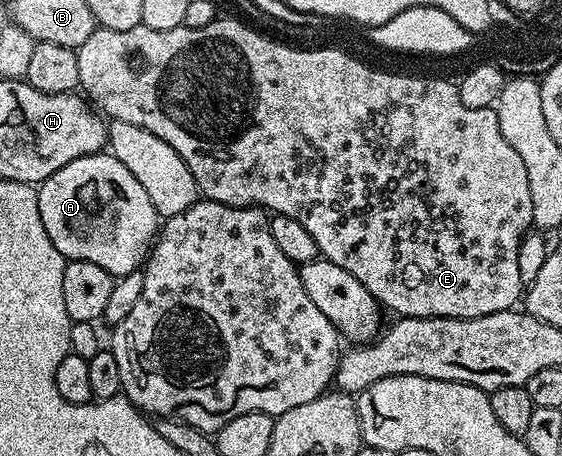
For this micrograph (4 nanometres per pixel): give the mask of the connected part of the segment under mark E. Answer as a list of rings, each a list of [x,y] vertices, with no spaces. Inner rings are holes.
[[[219,17],[213,19],[208,25],[204,25],[204,29],[192,29],[185,25],[163,31],[148,29],[144,26],[132,29],[98,27],[92,33],[92,37],[88,37],[88,41],[84,41],[84,45],[80,45],[76,49],[79,61],[78,87],[81,94],[103,116],[109,117],[111,120],[128,121],[128,125],[140,125],[144,129],[148,129],[148,133],[156,133],[156,137],[160,137],[160,141],[168,141],[168,145],[172,145],[172,149],[176,149],[176,153],[180,153],[180,157],[184,157],[188,169],[192,169],[192,177],[196,177],[196,185],[205,198],[233,207],[257,205],[274,215],[292,217],[292,221],[300,221],[300,225],[304,225],[304,229],[308,229],[312,241],[316,241],[319,256],[332,261],[332,265],[340,265],[340,269],[348,269],[348,273],[352,273],[352,277],[356,277],[356,281],[360,281],[360,285],[364,285],[364,289],[368,289],[368,293],[372,293],[372,297],[376,297],[376,301],[381,303],[387,312],[395,311],[393,313],[395,316],[408,319],[471,319],[472,317],[488,317],[488,313],[500,313],[517,308],[524,295],[517,258],[521,241],[531,230],[534,221],[532,189],[528,189],[528,173],[524,170],[524,161],[520,161],[516,149],[512,149],[512,145],[508,145],[508,141],[504,141],[504,133],[500,133],[497,110],[494,107],[468,109],[468,105],[464,105],[464,101],[460,101],[457,82],[451,81],[449,83],[446,79],[421,79],[418,75],[397,75],[394,71],[377,71],[376,68],[369,67],[368,64],[361,63],[358,59],[353,59],[348,52],[337,51],[334,47],[318,47],[315,51],[301,51],[298,47],[277,43],[276,40],[269,39],[268,36],[261,35],[258,31],[253,31],[248,25],[249,22],[243,21],[241,18],[238,19]]]

